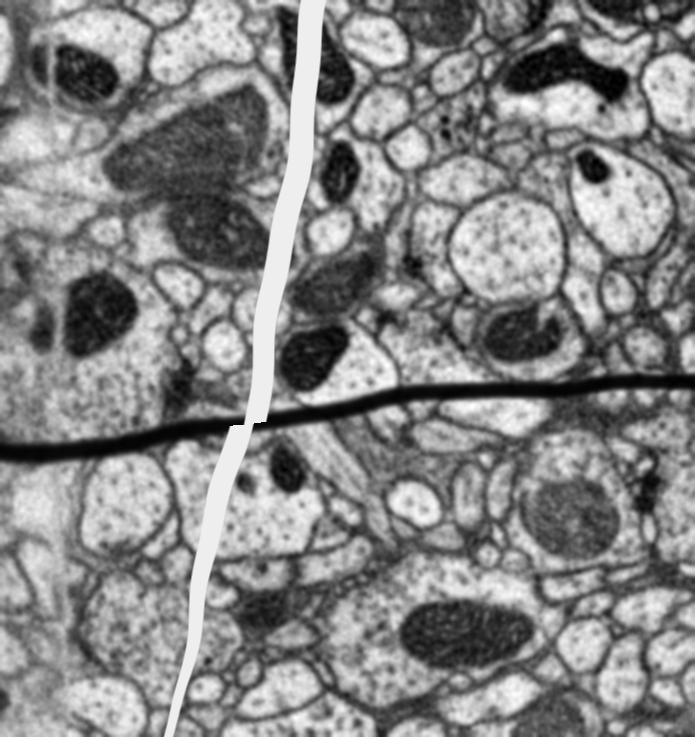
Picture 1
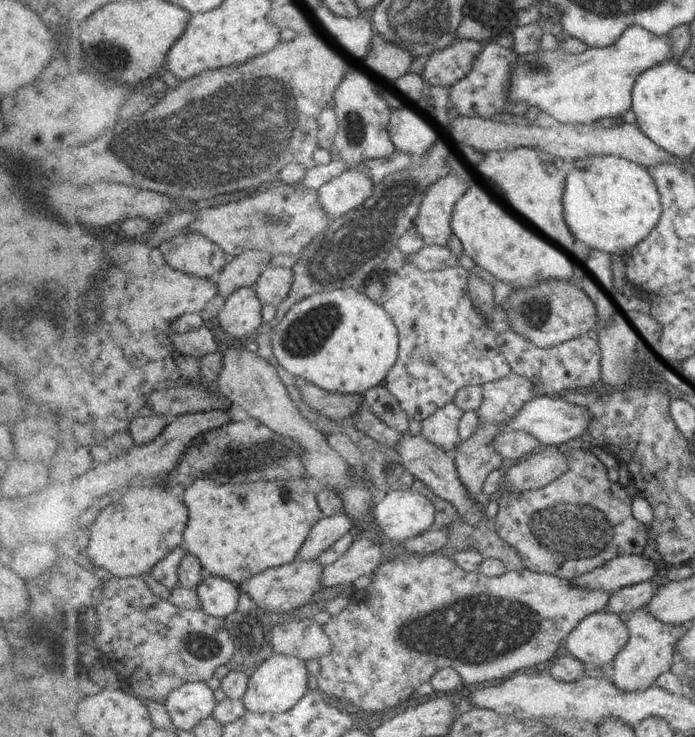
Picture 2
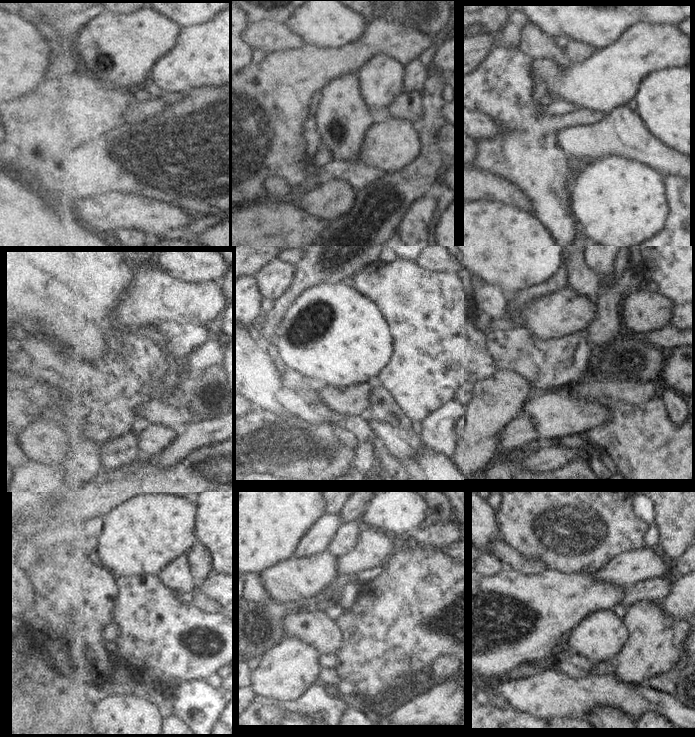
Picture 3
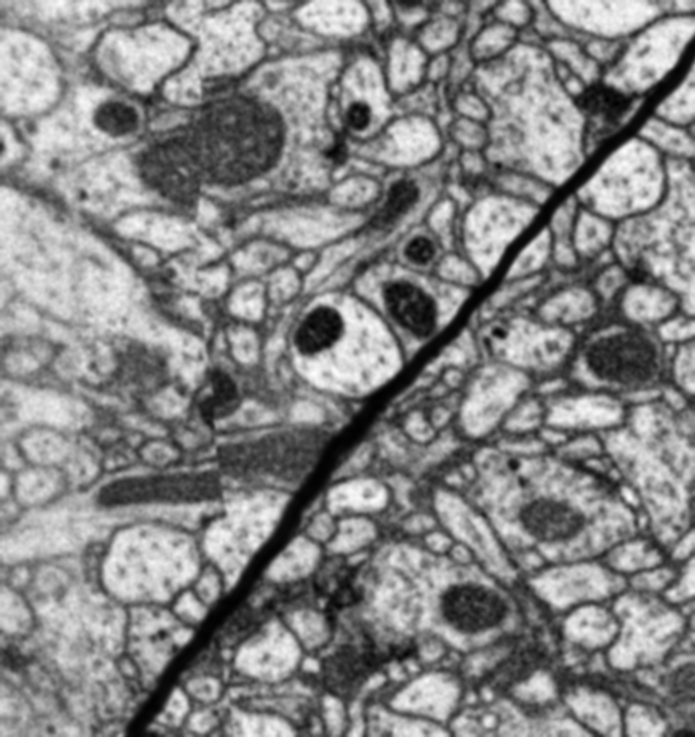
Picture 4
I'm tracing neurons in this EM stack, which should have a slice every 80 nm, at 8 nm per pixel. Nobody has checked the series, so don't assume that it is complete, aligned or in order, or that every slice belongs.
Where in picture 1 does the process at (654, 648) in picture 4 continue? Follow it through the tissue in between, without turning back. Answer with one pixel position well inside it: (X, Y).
(624, 683)

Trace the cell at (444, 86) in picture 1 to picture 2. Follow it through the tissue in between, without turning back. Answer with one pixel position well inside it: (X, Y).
(445, 68)

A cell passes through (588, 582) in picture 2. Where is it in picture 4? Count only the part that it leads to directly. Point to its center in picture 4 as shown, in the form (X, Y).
(639, 555)

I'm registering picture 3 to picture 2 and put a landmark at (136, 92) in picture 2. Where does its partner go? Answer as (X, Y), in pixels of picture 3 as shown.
(126, 101)

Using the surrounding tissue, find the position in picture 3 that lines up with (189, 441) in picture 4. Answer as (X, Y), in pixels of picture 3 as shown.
(185, 427)

